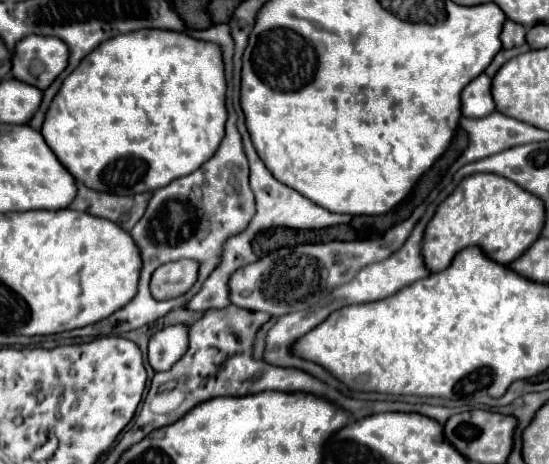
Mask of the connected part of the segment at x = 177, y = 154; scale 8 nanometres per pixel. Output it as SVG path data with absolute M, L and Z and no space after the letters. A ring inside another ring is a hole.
M140 29L136 33L116 35L104 43L100 43L100 47L96 47L96 51L92 51L92 55L86 55L82 59L82 63L64 79L58 95L54 97L54 101L46 113L46 121L42 125L42 135L44 135L46 143L50 145L50 149L56 153L56 157L64 163L64 167L86 187L96 189L96 191L108 191L114 195L134 195L134 193L156 191L156 189L168 185L170 181L196 171L202 163L206 163L216 153L216 149L220 147L220 141L224 139L226 119L228 119L226 77L224 77L224 61L222 61L220 45L212 43L212 41L194 39L182 31Z

